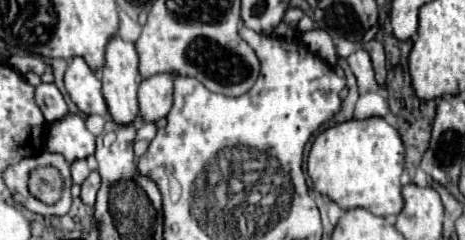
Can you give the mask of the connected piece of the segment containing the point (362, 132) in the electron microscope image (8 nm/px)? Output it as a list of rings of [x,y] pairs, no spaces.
[[[373,116],[365,120],[351,118],[347,122],[335,124],[327,130],[323,130],[315,140],[307,156],[307,174],[313,180],[313,186],[317,192],[329,196],[333,202],[337,202],[343,210],[349,208],[367,208],[375,216],[389,216],[399,214],[403,208],[401,198],[401,172],[405,170],[405,144],[397,132],[385,118]]]

